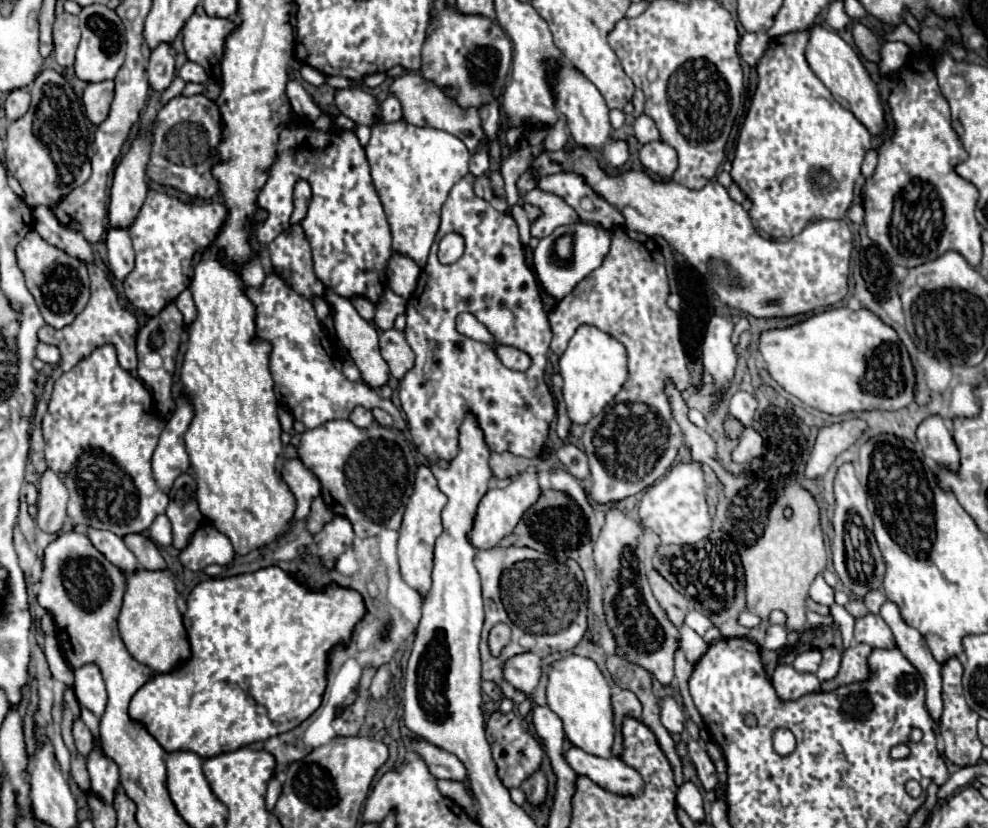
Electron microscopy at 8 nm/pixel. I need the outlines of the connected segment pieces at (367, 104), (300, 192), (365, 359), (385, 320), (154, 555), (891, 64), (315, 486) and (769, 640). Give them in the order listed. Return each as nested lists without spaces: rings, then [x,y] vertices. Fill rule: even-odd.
[[[358,87],[338,89],[334,103],[354,123],[362,123],[368,127],[374,125],[374,119],[380,115],[378,99],[372,97],[370,93],[366,93],[364,89],[358,89]]]
[[[298,181],[296,189],[294,189],[294,213],[290,217],[290,223],[300,223],[306,217],[310,197],[312,197],[312,193],[310,193],[308,181]]]
[[[326,287],[324,299],[326,299],[326,303],[332,307],[330,311],[332,311],[332,317],[334,317],[336,335],[338,335],[340,343],[348,349],[348,353],[350,353],[350,357],[354,359],[356,367],[360,369],[362,381],[368,383],[372,389],[378,389],[378,387],[386,385],[390,373],[388,373],[386,361],[382,359],[382,355],[380,355],[380,351],[378,351],[378,331],[376,331],[376,327],[374,327],[372,323],[364,321],[364,319],[358,315],[358,311],[354,309],[354,305],[352,305],[350,299],[336,295],[334,291],[330,291],[330,287]]]
[[[390,289],[384,291],[382,295],[382,301],[376,305],[376,317],[374,317],[374,323],[386,331],[386,329],[392,329],[394,325],[394,319],[396,315],[404,313],[406,311],[406,299],[394,295]]]
[[[138,533],[138,535],[124,535],[124,543],[136,555],[138,565],[142,569],[150,569],[150,571],[166,569],[166,563],[164,563],[158,547],[154,545],[154,541],[150,537],[146,537],[142,533]]]
[[[888,41],[882,47],[882,61],[880,71],[882,73],[896,73],[902,65],[906,65],[910,59],[910,47],[902,41]]]
[[[298,457],[286,461],[286,465],[282,469],[282,477],[298,501],[294,519],[306,519],[306,515],[310,513],[312,499],[320,495],[318,477]]]
[[[770,625],[764,639],[764,649],[780,649],[784,647],[784,627],[782,625]]]

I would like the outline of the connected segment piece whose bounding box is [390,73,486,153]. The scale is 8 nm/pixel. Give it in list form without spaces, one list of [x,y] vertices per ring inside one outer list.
[[[406,73],[394,79],[394,83],[390,85],[390,93],[394,93],[400,99],[404,109],[404,119],[408,123],[418,127],[434,127],[434,129],[448,131],[450,135],[462,139],[462,143],[466,143],[470,153],[478,151],[478,147],[486,143],[486,135],[482,135],[480,113],[474,111],[474,107],[462,111],[462,107],[458,107],[458,103],[454,103],[450,95],[446,95],[446,87],[438,87],[436,83],[426,83],[426,79],[422,79],[420,73]]]

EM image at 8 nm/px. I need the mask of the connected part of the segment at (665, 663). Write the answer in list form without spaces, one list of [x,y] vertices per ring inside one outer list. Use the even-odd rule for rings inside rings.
[[[616,507],[608,509],[600,539],[594,545],[594,559],[596,559],[598,569],[602,571],[606,623],[614,633],[616,651],[628,657],[630,661],[642,665],[644,669],[648,669],[660,681],[662,687],[668,687],[674,679],[673,665],[676,647],[682,647],[686,653],[686,659],[690,663],[696,663],[704,655],[708,645],[690,627],[684,625],[676,629],[664,615],[658,601],[654,599],[648,579],[646,579],[646,551],[642,543],[640,523],[626,517]]]

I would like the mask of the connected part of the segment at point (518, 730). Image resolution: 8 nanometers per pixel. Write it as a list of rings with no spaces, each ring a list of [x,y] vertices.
[[[494,711],[490,715],[490,719],[486,721],[486,739],[490,743],[492,755],[494,755],[494,763],[496,763],[496,773],[498,779],[504,783],[504,787],[512,789],[512,787],[520,787],[520,783],[530,777],[542,763],[544,757],[544,747],[540,743],[540,739],[536,739],[532,733],[528,733],[520,719],[510,711],[510,713],[500,713]]]

